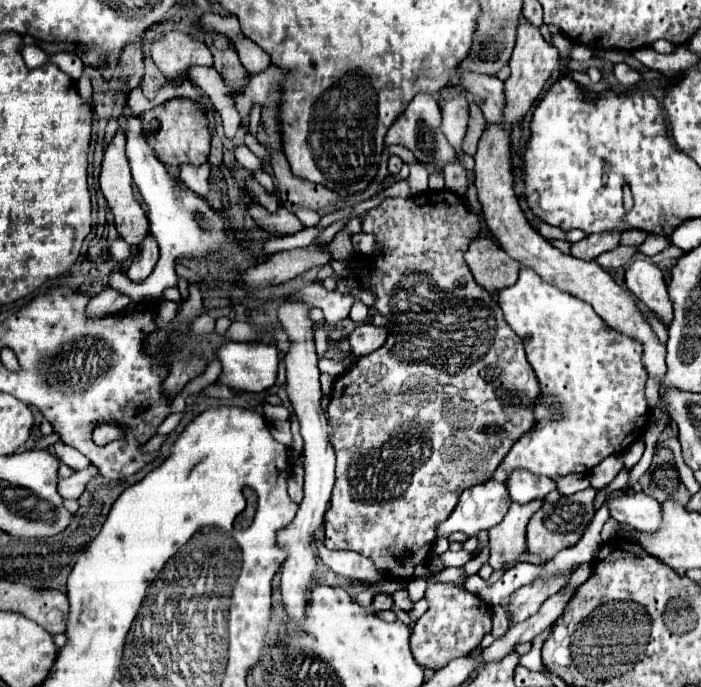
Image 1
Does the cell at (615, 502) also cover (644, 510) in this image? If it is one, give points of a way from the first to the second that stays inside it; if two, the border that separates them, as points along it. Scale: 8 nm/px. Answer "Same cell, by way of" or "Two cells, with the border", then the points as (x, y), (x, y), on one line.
Same cell, by way of (630, 508)

